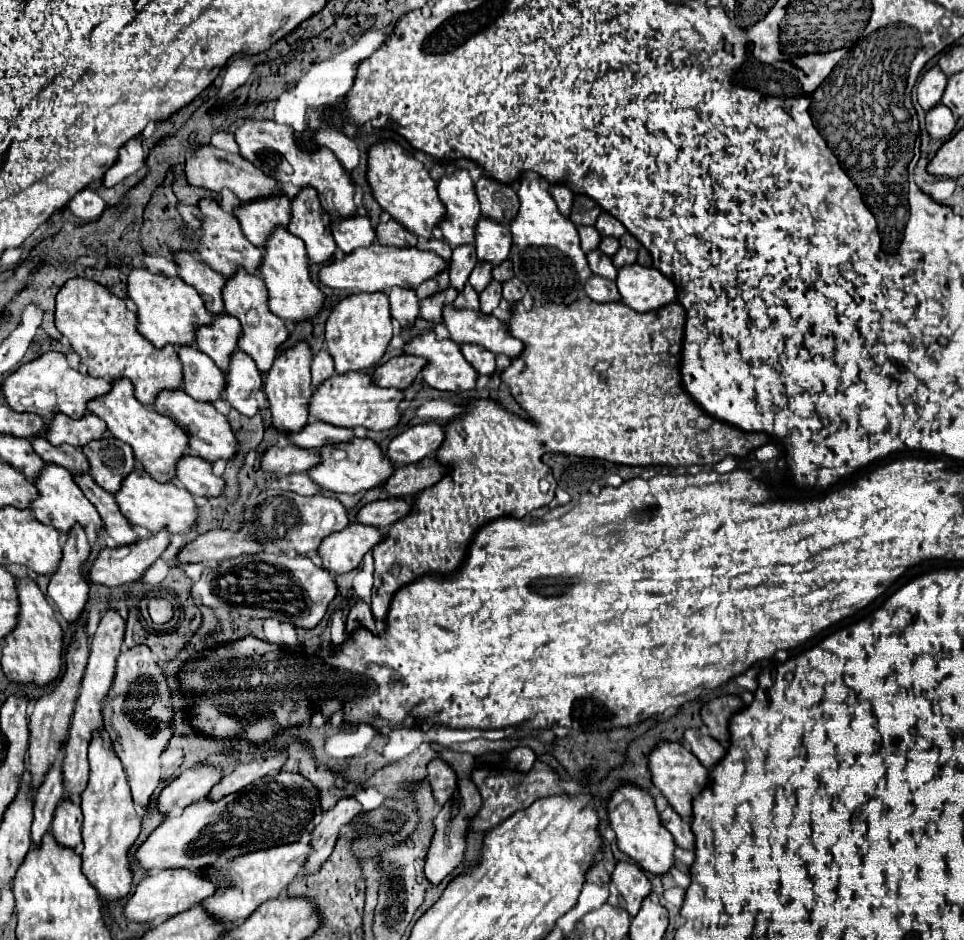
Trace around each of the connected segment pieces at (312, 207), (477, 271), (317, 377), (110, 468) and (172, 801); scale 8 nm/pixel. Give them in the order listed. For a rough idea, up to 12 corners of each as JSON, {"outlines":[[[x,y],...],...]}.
{"outlines":[[[301,188],[291,200],[287,230],[305,242],[315,264],[337,248],[329,214],[317,192]],[[477,262],[469,276],[477,292],[491,280],[491,262]],[[323,348],[313,356],[313,388],[335,374],[333,358]],[[111,434],[83,446],[93,480],[119,490],[135,466],[131,446]],[[195,766],[161,790],[157,812],[167,816],[203,800],[223,772]]]}

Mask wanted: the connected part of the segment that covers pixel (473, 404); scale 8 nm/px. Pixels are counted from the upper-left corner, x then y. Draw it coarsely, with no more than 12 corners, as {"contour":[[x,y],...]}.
{"contour":[[511,304],[447,472],[373,548],[373,616],[475,530],[549,504],[541,462],[711,466],[769,442],[679,382],[685,310]]}

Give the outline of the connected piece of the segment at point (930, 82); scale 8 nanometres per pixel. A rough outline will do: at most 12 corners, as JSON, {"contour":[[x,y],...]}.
{"contour":[[939,66],[923,74],[917,100],[923,110],[941,102],[947,76]]}

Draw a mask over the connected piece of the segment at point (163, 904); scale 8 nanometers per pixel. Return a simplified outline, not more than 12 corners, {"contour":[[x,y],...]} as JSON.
{"contour":[[199,872],[145,876],[123,906],[133,922],[171,918],[215,892]]}

